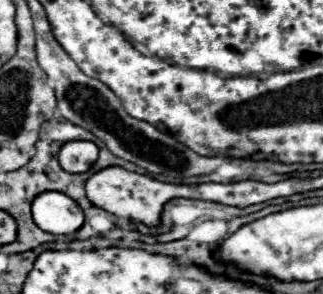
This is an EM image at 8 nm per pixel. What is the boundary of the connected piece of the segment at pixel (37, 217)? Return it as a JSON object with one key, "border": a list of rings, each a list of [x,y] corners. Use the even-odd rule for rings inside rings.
{"border":[[[41,192],[31,212],[35,224],[49,234],[71,234],[83,224],[83,210],[63,192]]]}

